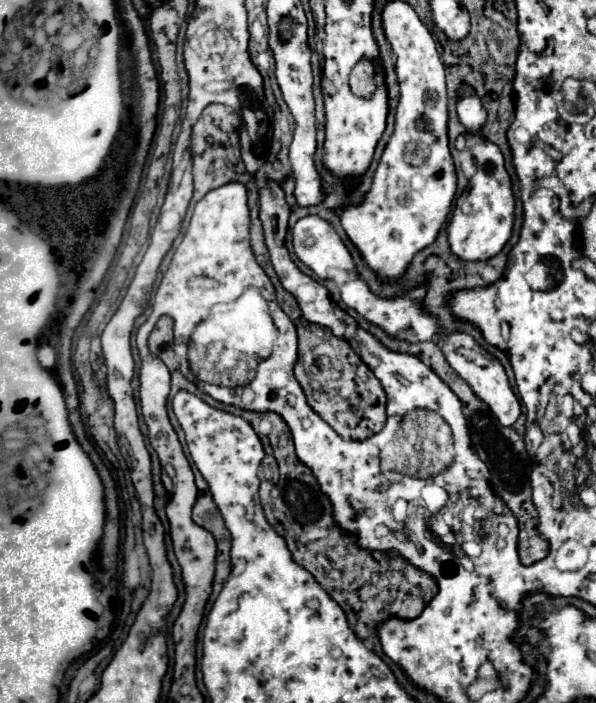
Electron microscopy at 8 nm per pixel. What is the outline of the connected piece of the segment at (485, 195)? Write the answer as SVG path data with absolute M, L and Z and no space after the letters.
M485 141L473 147L474 155L480 161L476 174L470 179L470 190L456 200L452 220L448 224L448 240L452 252L462 260L488 260L504 248L512 236L514 226L514 192L512 182L504 166L504 156L495 144Z

